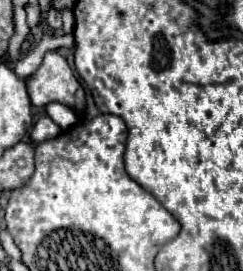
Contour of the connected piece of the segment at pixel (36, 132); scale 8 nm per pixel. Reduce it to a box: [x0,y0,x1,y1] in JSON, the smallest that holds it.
[32,116,60,142]

